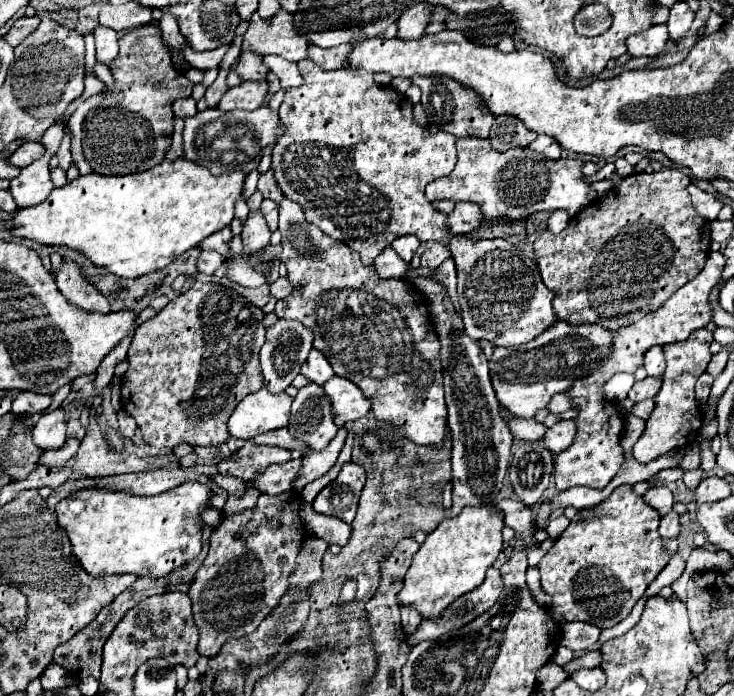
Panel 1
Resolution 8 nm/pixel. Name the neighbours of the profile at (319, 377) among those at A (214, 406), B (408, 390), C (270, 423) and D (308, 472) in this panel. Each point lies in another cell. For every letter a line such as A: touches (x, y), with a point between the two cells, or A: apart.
A: apart
B: touches (326, 357)
C: apart
D: apart

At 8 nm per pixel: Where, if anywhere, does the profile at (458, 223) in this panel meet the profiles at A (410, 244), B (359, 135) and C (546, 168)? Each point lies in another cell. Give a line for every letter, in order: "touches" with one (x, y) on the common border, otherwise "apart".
A: apart
B: touches (447, 225)
C: touches (476, 207)

